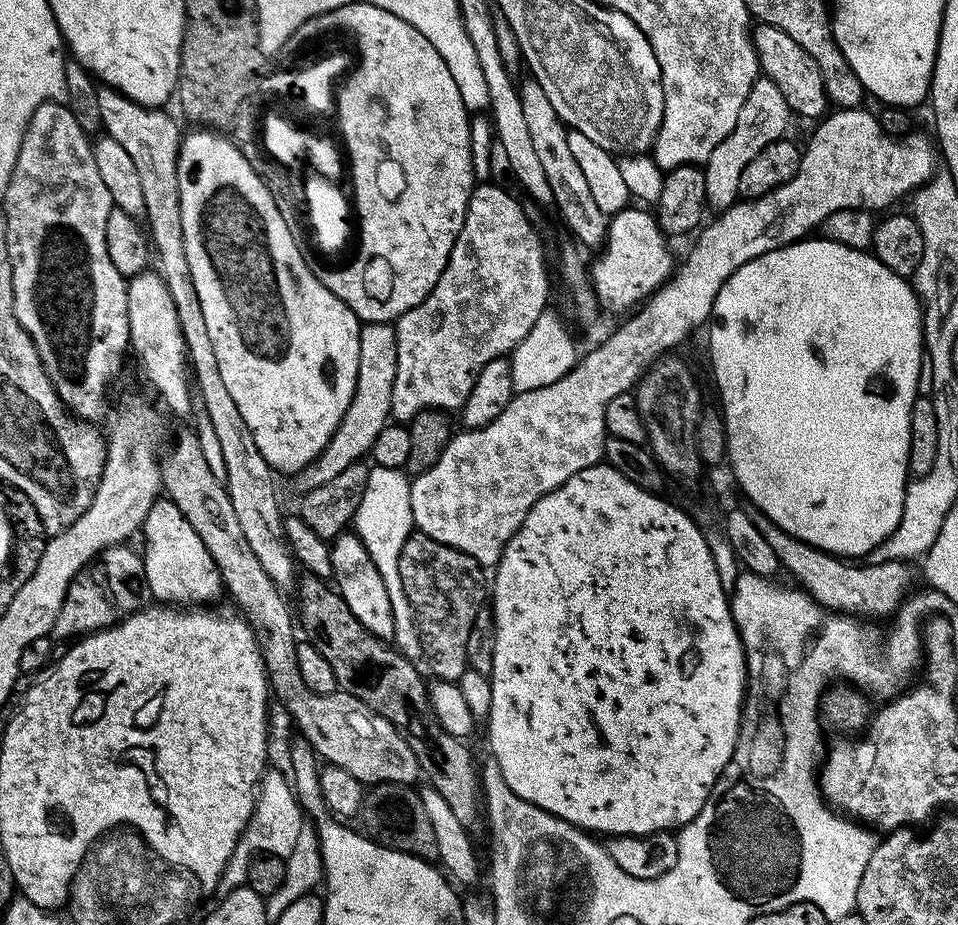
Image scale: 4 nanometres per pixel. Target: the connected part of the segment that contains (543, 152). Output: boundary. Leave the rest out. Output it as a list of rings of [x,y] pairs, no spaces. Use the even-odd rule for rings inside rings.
[[[531,78],[525,80],[525,84],[519,85],[522,114],[526,114],[526,126],[534,151],[538,154],[538,162],[546,173],[546,182],[550,182],[552,204],[560,211],[565,226],[577,236],[575,239],[585,249],[586,247],[593,250],[599,249],[603,245],[604,237],[608,234],[609,217],[604,216],[602,210],[598,210],[598,205],[594,203],[590,186],[587,185],[578,161],[570,150],[569,129],[564,121],[558,118],[558,110],[550,106],[550,98],[546,98],[546,93],[542,90],[542,86],[538,86],[536,80]]]

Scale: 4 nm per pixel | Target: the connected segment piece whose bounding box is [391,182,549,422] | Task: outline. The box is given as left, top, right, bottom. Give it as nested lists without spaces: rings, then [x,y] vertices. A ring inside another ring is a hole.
[[[480,182],[475,185],[466,206],[466,218],[462,222],[462,230],[450,250],[450,258],[446,262],[446,270],[442,270],[442,278],[430,290],[430,294],[418,306],[414,306],[406,314],[402,314],[395,321],[396,345],[398,346],[398,370],[394,374],[394,390],[392,391],[391,419],[396,422],[409,422],[418,413],[428,409],[459,410],[470,398],[470,390],[474,390],[476,375],[486,366],[486,362],[507,357],[512,349],[530,334],[534,322],[538,322],[538,314],[542,314],[549,307],[548,304],[548,268],[544,265],[544,248],[540,245],[540,238],[532,229],[524,208],[510,193],[496,182]]]

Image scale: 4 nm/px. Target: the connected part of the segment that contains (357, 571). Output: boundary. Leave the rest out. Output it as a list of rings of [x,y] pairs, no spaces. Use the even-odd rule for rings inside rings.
[[[348,530],[331,541],[332,577],[340,597],[350,606],[350,614],[380,639],[393,639],[394,610],[390,610],[390,594],[386,594],[386,582],[378,574],[378,566],[367,553],[355,531]]]

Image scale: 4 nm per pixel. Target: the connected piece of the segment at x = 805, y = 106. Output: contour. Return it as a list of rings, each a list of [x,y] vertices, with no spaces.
[[[757,23],[752,28],[752,44],[756,47],[756,57],[760,59],[760,72],[782,90],[782,98],[786,98],[789,109],[811,122],[819,121],[829,111],[830,101],[818,62],[814,62],[814,58],[790,38],[790,34],[769,24]]]

